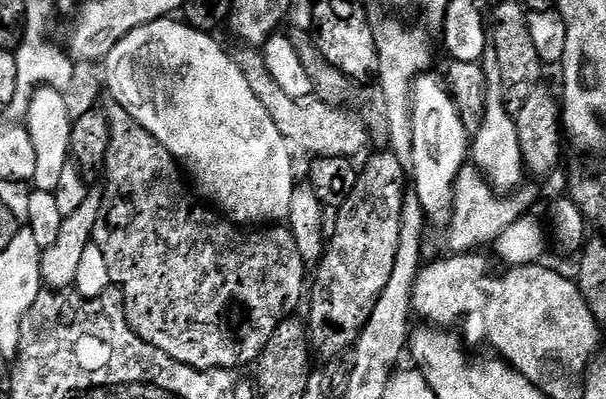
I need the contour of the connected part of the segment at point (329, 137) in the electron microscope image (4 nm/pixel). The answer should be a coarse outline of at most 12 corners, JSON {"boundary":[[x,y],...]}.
{"boundary":[[265,54],[232,59],[290,146],[357,159],[371,138],[361,118],[316,99],[296,101]]}

